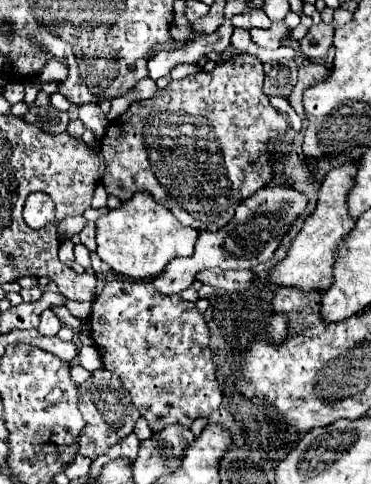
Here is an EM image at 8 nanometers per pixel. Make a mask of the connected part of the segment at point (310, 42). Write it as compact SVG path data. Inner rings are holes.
M320 22L318 26L312 26L302 40L298 40L300 52L310 60L322 60L326 58L326 52L332 46L332 38L334 38L332 24Z

